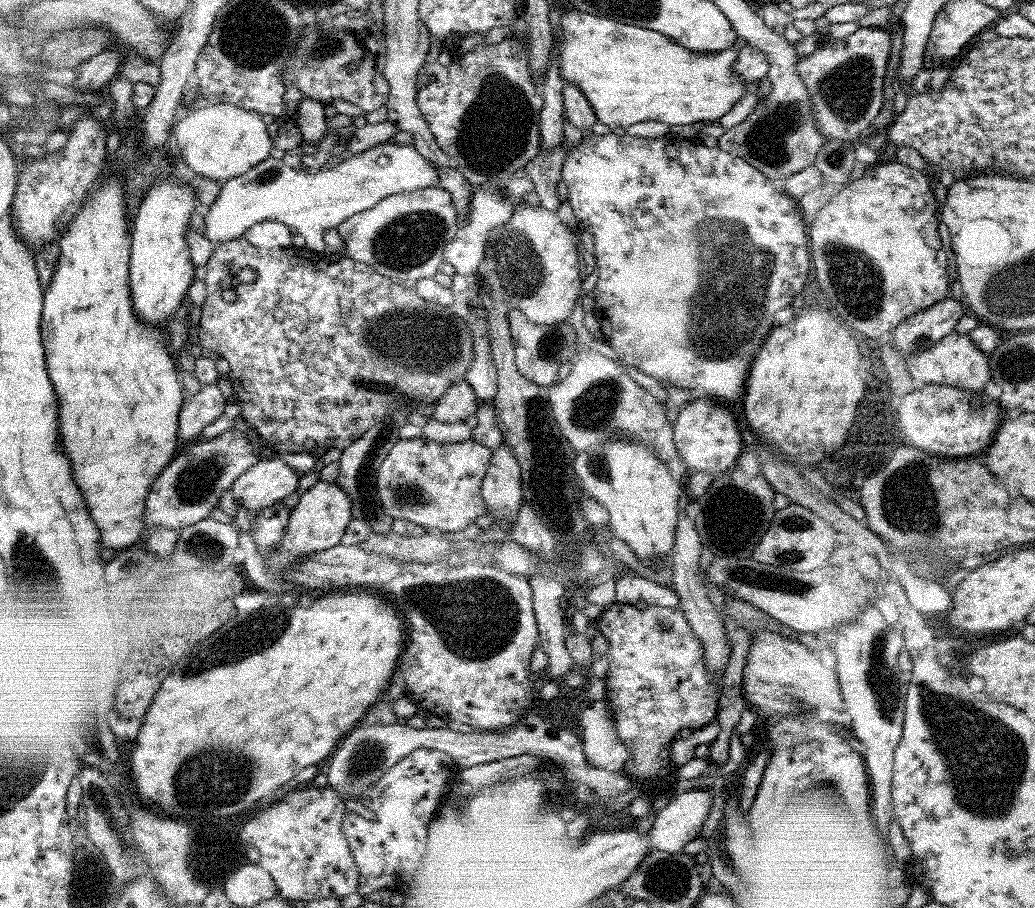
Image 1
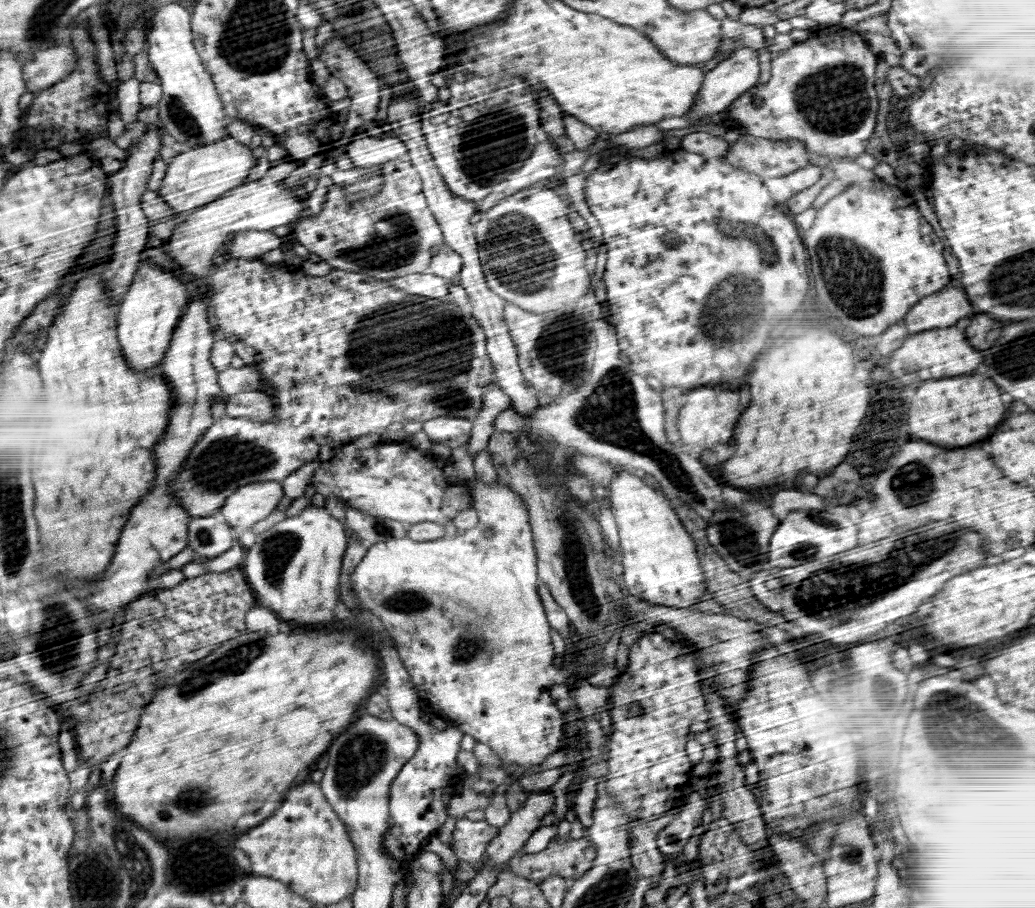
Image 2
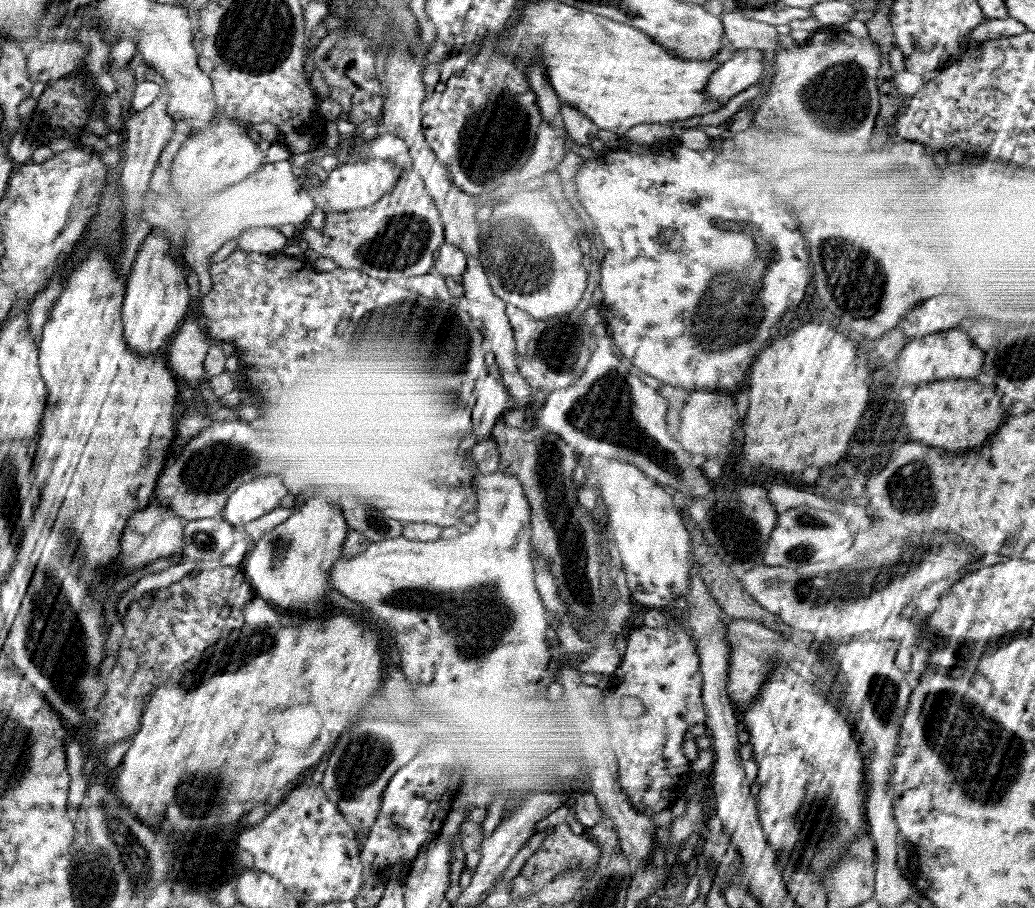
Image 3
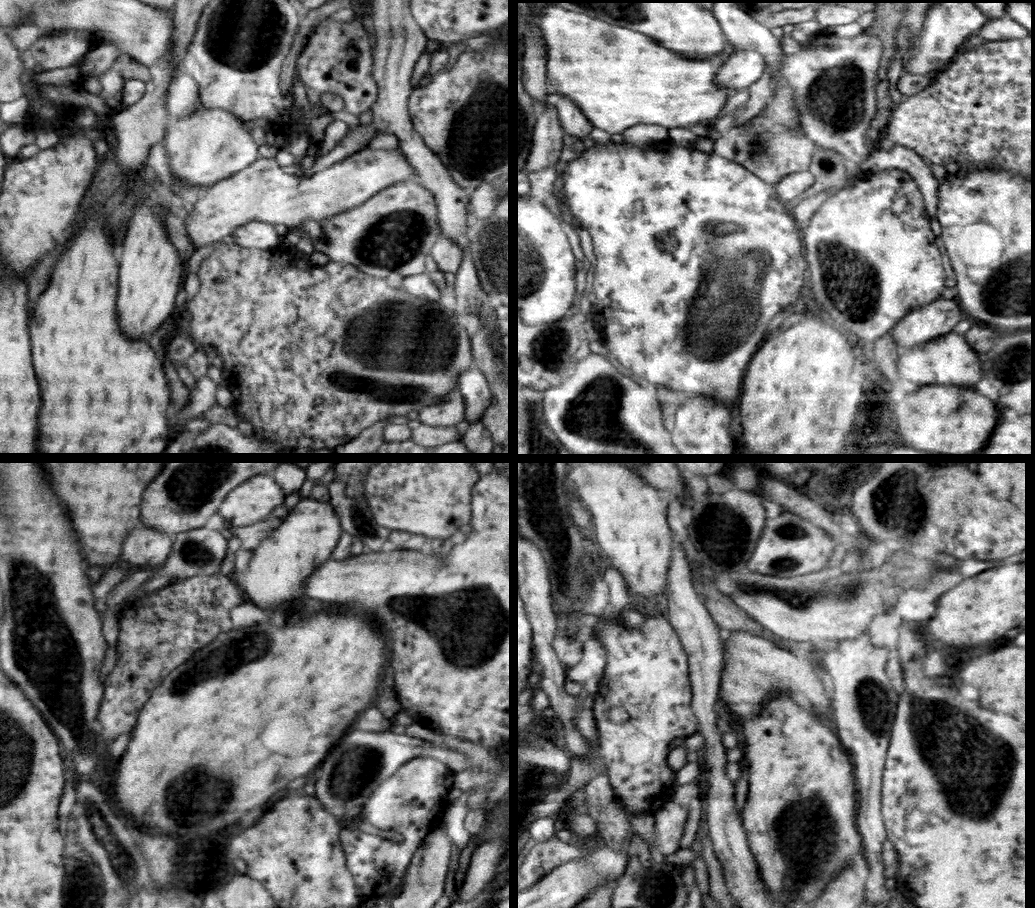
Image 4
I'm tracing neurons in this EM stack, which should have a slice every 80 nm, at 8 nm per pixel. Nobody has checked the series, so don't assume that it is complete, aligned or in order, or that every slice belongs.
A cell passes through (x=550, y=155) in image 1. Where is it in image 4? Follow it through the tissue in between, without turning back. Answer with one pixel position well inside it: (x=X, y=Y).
(x=542, y=182)

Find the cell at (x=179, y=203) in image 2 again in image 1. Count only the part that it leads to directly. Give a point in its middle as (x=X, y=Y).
(x=221, y=141)

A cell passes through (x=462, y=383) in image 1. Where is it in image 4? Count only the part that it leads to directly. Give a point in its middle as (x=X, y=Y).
(x=451, y=412)

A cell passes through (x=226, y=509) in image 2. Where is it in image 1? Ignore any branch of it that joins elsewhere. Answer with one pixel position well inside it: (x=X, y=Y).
(x=272, y=479)

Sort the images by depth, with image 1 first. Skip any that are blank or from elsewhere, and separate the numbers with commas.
1, 4, 3, 2

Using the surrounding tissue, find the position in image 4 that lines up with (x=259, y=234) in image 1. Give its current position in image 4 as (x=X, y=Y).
(x=249, y=232)

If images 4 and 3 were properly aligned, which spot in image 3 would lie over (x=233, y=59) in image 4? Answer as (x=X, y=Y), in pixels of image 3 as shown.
(x=243, y=61)

